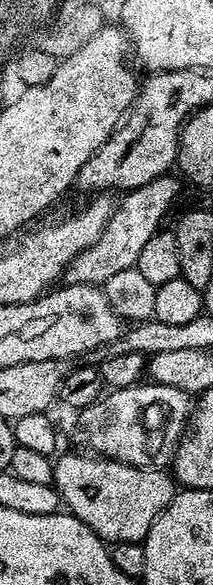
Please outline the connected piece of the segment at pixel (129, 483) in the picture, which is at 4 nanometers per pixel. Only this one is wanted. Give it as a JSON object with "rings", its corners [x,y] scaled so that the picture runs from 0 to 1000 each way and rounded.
{"rings":[[[296,774],[249,797],[249,829],[300,868],[498,928],[676,926],[690,908],[709,908],[709,894],[728,894],[784,860],[803,860],[817,817],[756,798],[676,802],[573,788],[516,788],[502,781]]]}

